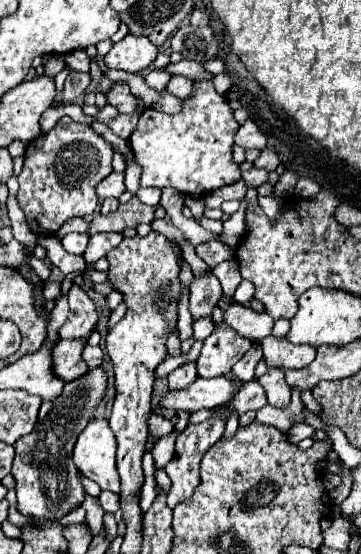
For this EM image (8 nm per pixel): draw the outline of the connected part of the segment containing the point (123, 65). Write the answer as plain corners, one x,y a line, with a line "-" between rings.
127,34
121,42
113,44
113,48
103,56
103,62
107,64
107,68
137,74
155,60
157,52
157,46
153,46
149,38
135,38

